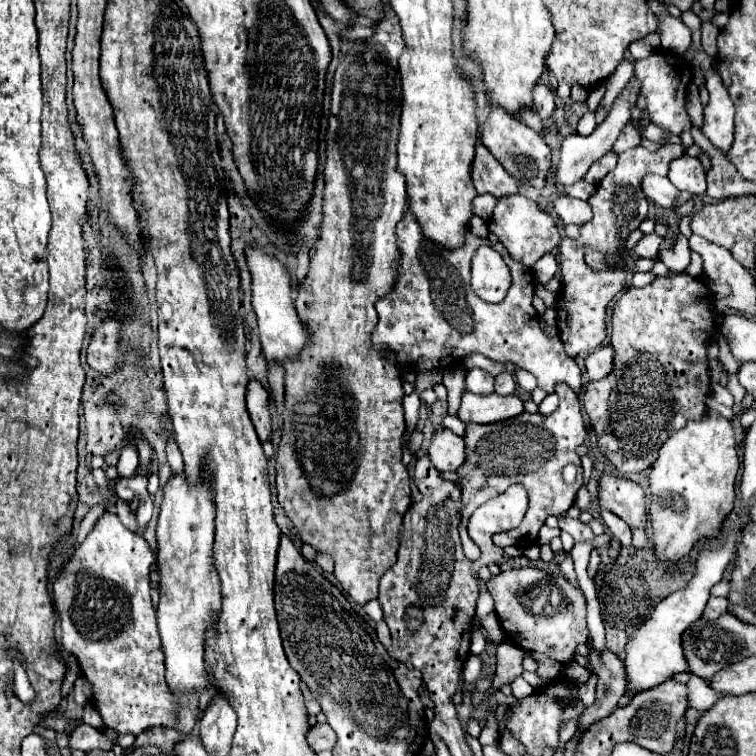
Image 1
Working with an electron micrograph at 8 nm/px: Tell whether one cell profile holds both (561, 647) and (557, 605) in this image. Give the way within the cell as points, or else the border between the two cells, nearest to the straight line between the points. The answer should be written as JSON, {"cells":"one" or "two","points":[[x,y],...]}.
{"cells":"one","points":[[565,625]]}

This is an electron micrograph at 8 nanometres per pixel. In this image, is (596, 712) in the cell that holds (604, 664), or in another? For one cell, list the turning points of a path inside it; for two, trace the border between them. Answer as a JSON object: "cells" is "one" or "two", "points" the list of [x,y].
{"cells":"one","points":[[596,706]]}

